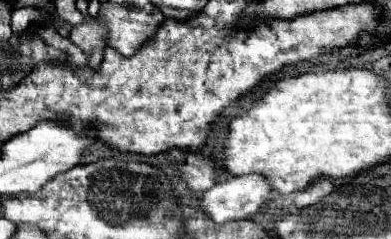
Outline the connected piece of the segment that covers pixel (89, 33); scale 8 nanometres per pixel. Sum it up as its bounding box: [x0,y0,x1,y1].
[70,17,106,69]

